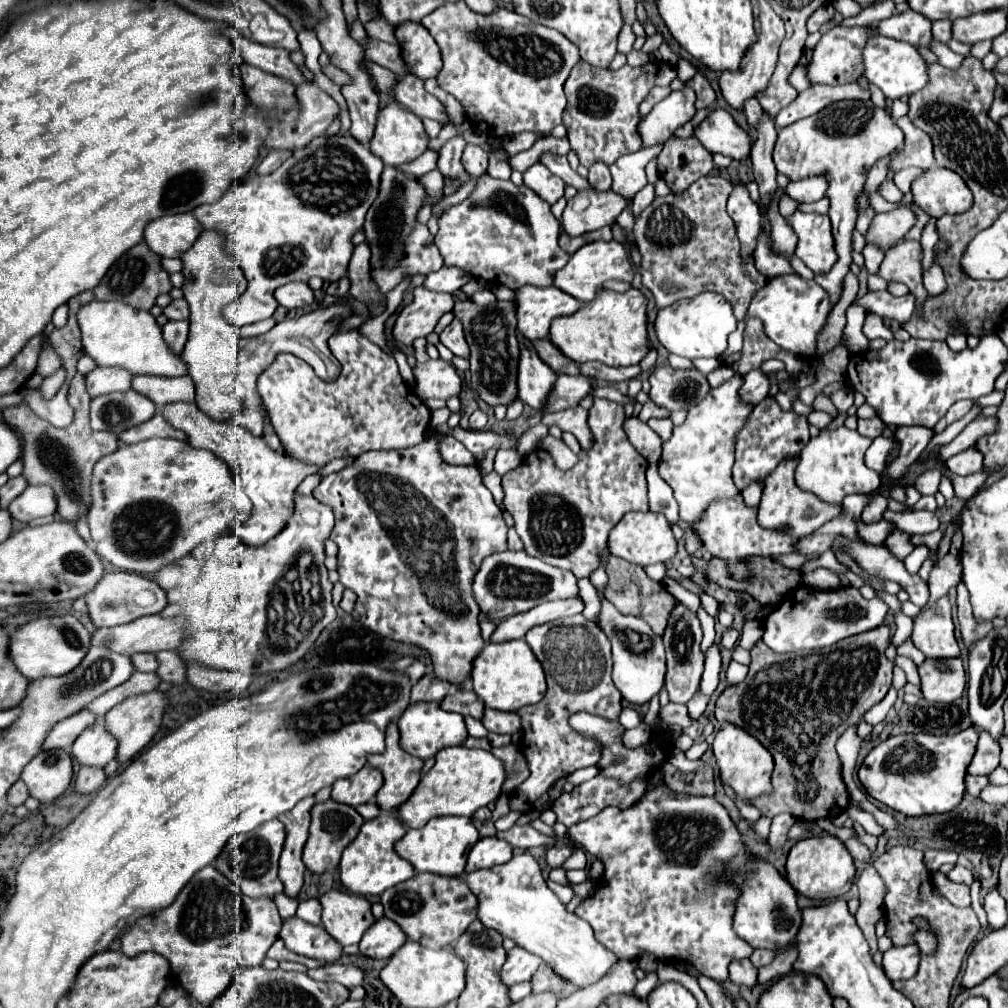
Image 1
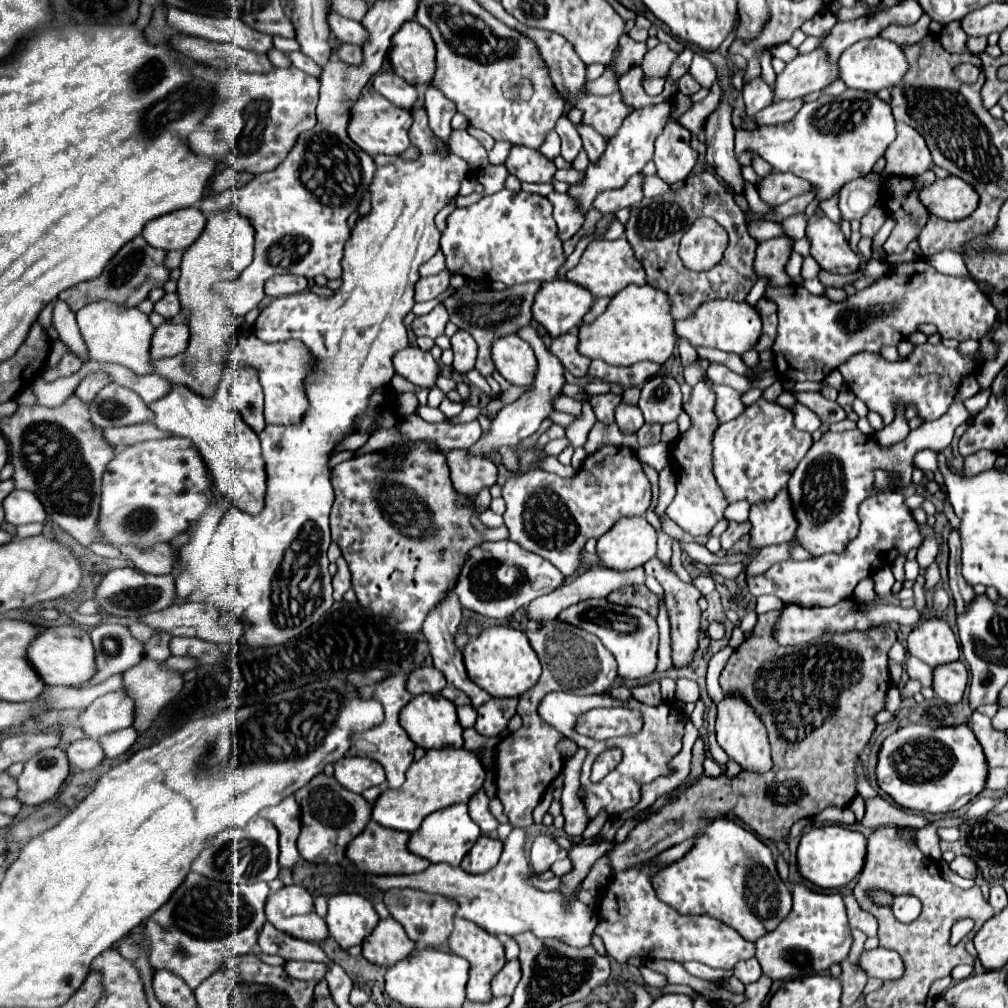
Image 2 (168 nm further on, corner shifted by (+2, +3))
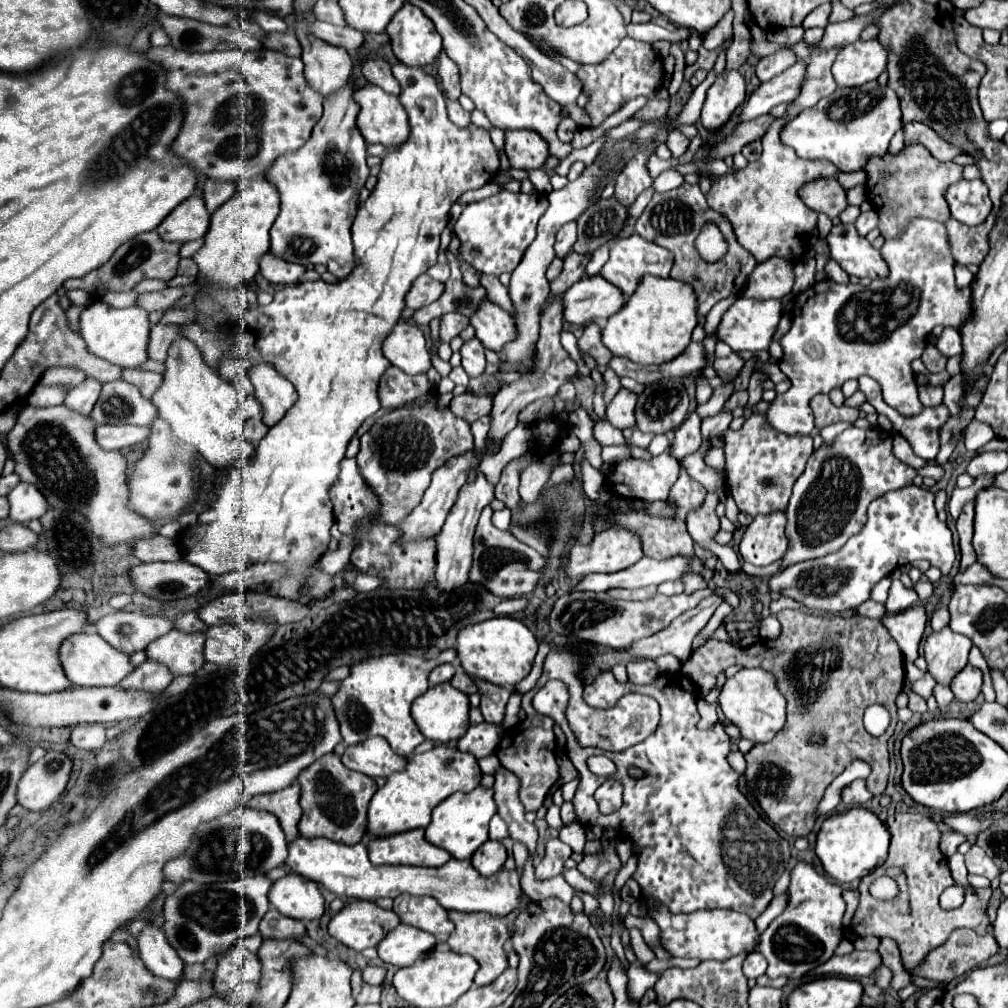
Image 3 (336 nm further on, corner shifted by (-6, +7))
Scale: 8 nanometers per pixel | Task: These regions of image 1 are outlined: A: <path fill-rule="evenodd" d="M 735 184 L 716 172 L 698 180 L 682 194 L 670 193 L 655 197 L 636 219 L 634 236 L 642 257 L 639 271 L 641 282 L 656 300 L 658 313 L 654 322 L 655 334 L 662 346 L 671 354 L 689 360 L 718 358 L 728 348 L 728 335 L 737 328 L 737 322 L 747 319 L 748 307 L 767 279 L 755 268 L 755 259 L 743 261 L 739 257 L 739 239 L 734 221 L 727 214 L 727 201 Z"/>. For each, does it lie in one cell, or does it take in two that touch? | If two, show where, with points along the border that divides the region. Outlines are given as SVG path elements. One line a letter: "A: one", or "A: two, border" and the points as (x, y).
A: two, border (658, 309), (681, 297), (689, 297), (701, 291), (715, 291), (730, 305), (737, 321)

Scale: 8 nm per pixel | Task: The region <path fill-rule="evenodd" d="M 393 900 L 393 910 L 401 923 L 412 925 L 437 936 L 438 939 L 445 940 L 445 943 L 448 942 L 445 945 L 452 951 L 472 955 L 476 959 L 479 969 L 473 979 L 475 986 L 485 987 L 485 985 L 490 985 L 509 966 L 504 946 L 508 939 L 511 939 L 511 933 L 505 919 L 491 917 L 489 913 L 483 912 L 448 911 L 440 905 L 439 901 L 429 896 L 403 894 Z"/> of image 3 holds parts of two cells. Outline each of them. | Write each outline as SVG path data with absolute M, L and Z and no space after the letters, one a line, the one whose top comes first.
M403 894L393 900L393 910L401 923L422 929L440 940L453 933L455 925L449 919L449 911L436 899Z
M449 911L449 919L451 919L455 928L453 933L447 936L445 940L445 943L448 942L448 944L445 944L446 947L456 951L456 953L472 955L479 965L473 984L477 987L490 985L509 966L506 949L504 949L508 939L511 939L507 921L498 917L491 917L489 913L463 913L456 911Z

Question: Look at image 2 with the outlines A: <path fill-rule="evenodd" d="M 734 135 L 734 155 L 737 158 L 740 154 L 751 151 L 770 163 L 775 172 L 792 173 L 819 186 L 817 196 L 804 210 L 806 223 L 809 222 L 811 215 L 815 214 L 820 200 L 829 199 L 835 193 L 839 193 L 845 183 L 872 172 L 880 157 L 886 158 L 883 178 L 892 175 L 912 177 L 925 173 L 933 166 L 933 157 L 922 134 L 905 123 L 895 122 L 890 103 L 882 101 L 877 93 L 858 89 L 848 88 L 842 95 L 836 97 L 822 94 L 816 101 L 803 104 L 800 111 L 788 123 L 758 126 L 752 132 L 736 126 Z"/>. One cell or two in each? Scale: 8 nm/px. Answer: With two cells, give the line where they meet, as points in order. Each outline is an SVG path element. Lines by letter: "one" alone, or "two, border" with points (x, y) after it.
A: two, border (895, 122), (896, 135), (885, 148), (883, 156)

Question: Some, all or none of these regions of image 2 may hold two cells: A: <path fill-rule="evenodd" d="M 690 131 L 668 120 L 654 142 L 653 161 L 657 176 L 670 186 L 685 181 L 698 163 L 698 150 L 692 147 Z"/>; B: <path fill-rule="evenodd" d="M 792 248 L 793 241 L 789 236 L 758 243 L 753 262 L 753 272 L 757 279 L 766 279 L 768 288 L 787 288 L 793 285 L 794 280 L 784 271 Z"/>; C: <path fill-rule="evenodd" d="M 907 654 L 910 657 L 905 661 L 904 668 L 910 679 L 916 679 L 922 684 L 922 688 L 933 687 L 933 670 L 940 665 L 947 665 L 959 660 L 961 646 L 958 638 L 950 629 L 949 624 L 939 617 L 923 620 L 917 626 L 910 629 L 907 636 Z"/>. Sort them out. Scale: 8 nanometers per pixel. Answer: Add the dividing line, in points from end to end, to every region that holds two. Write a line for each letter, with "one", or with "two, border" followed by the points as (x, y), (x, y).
A: one
B: one
C: two, border (910, 656), (914, 656), (933, 669)

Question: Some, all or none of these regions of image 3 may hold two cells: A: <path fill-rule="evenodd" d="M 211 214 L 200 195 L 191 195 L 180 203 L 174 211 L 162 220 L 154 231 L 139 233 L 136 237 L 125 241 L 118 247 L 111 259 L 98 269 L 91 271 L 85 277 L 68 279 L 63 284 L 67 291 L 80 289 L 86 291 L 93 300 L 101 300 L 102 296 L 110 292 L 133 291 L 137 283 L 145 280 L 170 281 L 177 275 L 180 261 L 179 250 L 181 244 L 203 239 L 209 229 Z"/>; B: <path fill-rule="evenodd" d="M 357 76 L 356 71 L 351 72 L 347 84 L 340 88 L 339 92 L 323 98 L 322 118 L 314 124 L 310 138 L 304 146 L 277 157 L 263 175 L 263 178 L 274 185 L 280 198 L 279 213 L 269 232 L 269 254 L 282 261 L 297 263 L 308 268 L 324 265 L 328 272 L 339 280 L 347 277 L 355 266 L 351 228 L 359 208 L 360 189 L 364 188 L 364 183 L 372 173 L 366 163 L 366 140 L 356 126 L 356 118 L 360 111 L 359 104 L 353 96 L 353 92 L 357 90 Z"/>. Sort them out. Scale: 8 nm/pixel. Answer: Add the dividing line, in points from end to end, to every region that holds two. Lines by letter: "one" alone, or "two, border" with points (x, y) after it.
A: two, border (155, 230), (164, 240), (181, 243)
B: one

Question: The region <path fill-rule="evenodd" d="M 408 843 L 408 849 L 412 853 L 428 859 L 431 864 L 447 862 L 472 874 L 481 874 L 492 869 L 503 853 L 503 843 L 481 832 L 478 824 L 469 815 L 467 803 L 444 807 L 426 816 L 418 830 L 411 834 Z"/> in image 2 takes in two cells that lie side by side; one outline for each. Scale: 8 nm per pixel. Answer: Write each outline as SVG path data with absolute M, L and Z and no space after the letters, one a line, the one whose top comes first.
M459 803L438 809L435 813L426 816L418 830L411 834L408 849L428 859L431 864L447 862L449 865L460 866L460 862L464 860L468 852L471 852L472 847L482 835L480 827L469 815L468 804Z
M482 835L460 862L463 871L481 874L492 869L503 853L503 843L493 836Z

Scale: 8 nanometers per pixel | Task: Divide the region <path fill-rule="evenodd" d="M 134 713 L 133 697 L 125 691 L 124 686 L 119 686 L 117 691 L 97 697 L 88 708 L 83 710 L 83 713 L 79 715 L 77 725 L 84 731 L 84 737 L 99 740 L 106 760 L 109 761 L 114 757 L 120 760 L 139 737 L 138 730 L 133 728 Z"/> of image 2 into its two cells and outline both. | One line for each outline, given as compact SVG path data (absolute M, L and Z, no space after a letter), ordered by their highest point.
M119 686L117 691L97 697L83 710L77 725L84 731L84 737L99 740L107 733L133 726L134 713L133 697L124 686Z
M133 726L101 736L99 742L104 750L106 760L109 761L114 757L118 757L116 760L122 759L133 743L137 741L137 737L139 737L139 732Z

